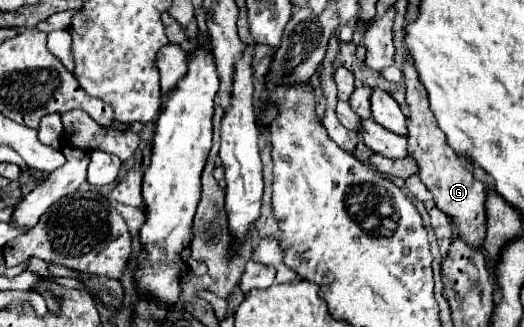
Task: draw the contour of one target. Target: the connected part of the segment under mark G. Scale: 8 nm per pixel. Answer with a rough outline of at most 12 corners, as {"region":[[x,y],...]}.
{"region":[[405,54],[407,150],[455,238],[479,248],[487,188],[429,110]]}

